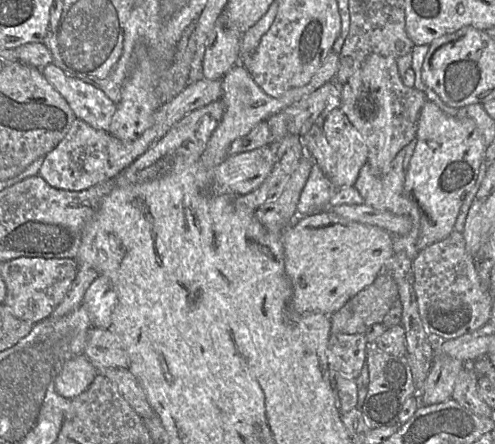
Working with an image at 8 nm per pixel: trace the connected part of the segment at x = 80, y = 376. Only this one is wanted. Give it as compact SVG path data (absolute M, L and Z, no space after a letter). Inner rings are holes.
M84 355L66 361L55 381L56 392L69 400L79 396L92 384L99 370Z

